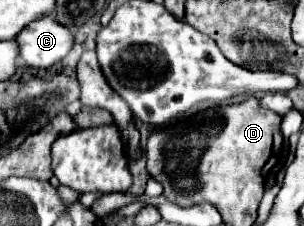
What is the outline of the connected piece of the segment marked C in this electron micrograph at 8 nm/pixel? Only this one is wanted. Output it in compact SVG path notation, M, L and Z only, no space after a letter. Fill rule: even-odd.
M42 17L18 35L20 59L30 67L52 67L60 63L74 45L74 33L52 17Z

